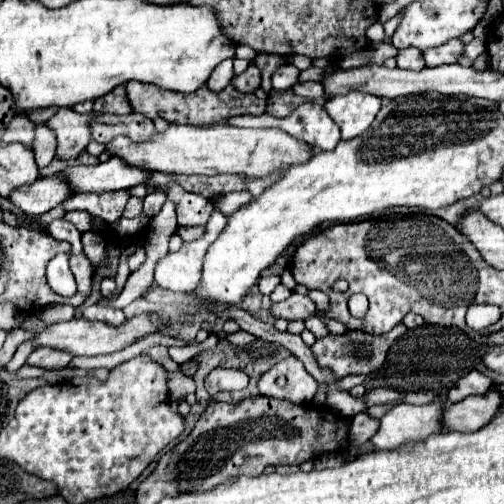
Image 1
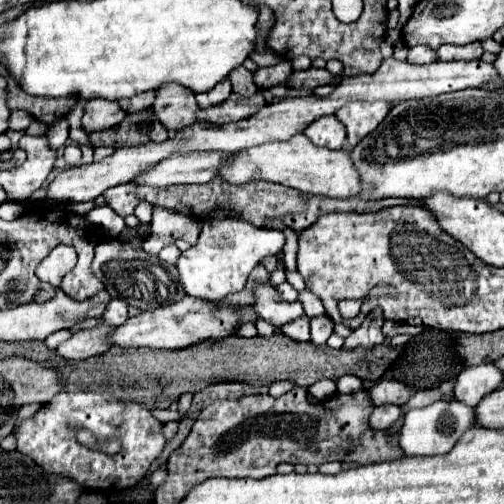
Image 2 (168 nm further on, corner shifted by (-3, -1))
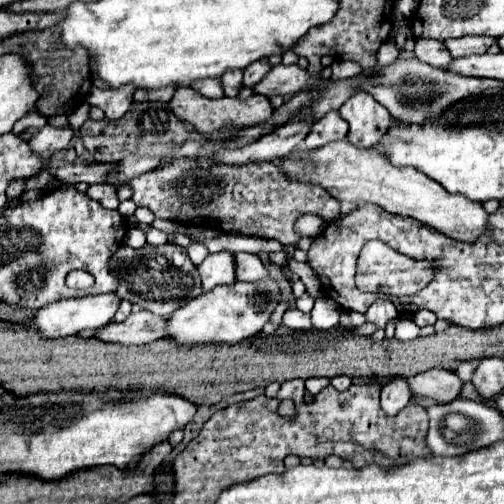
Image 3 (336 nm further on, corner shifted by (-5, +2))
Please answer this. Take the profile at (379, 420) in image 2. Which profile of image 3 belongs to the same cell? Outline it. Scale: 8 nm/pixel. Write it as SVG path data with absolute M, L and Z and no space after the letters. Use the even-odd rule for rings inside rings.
M395 378L387 382L381 390L381 408L387 416L395 416L399 410L403 410L411 400L411 392L405 378Z

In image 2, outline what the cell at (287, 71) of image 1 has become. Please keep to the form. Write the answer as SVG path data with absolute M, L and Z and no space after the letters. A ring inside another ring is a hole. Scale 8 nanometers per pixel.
M281 61L279 65L273 65L273 67L259 67L255 71L255 85L259 89L269 89L269 87L281 85L287 81L291 71L293 71L291 61Z

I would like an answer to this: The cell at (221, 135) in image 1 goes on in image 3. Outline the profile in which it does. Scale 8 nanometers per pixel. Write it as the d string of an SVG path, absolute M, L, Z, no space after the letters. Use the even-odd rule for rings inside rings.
M347 140L325 144L315 150L295 150L279 160L279 170L291 182L323 186L339 202L377 204L391 214L411 216L441 234L459 242L477 242L487 234L489 214L483 204L475 204L465 196L449 194L435 180L415 168L391 166L379 148L357 148Z

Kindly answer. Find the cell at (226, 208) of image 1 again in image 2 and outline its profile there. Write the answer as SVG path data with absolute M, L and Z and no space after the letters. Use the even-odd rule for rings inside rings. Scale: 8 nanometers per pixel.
M268 219L265 221L265 227L279 229L284 235L287 235L287 243L283 247L283 263L285 263L287 271L295 271L295 265L297 265L297 233L279 220Z

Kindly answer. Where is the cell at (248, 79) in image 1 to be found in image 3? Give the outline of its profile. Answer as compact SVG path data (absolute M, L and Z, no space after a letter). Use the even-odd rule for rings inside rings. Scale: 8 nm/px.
M229 70L221 76L221 82L223 82L223 90L225 90L225 96L231 96L235 98L241 88L243 88L243 70Z

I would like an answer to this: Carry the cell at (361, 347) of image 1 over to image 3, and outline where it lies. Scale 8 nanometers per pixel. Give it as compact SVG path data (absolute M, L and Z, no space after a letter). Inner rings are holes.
M377 300L369 306L369 310L365 312L365 318L367 318L367 322L375 324L377 328L385 328L389 320L397 318L397 308L389 300Z

